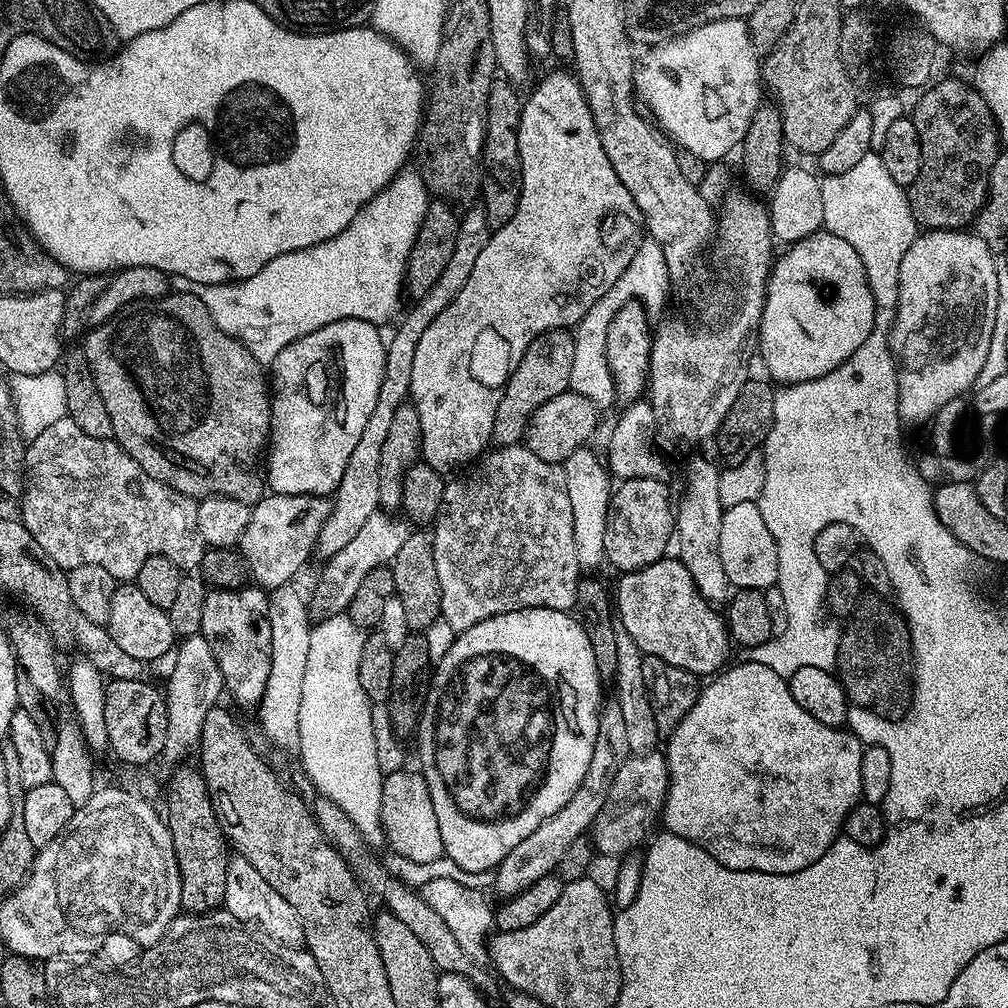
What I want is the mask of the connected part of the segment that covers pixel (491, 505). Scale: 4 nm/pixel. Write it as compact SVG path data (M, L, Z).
M523 443L505 444L492 451L479 457L478 463L471 469L473 472L469 476L464 476L461 480L449 479L445 483L442 506L438 510L434 527L431 529L434 542L434 567L438 570L438 586L442 594L440 614L443 623L448 623L456 634L470 630L470 626L478 626L478 622L486 618L494 618L498 614L506 614L523 608L549 608L559 612L575 609L576 591L582 579L578 550L574 546L574 506L570 506L570 490L566 490L566 474L563 467L550 462L542 462L542 458L538 458L538 454L531 452Z

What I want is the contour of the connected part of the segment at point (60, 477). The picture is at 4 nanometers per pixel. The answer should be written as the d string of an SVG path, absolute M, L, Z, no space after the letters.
M65 418L47 427L46 430L43 430L37 436L31 437L24 453L24 466L26 479L22 493L22 501L24 500L22 519L26 528L30 530L34 542L44 551L45 557L57 569L71 570L87 564L90 566L102 566L102 570L107 570L117 582L132 582L135 581L136 576L142 569L143 563L151 556L156 555L164 556L181 570L199 569L206 551L206 545L202 534L198 530L197 501L191 496L174 490L168 484L163 484L158 478L150 478L150 474L146 474L146 470L142 470L142 466L138 466L138 462L134 462L134 458L130 458L130 454L126 454L126 450L120 447L115 439L86 434L82 430L78 430L78 422Z

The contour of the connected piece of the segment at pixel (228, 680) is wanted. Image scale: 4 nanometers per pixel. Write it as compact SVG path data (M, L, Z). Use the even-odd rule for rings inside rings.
M259 586L243 588L212 588L202 606L202 626L199 635L210 642L218 670L222 670L227 695L232 695L244 708L255 709L266 694L271 666L270 622L268 595Z

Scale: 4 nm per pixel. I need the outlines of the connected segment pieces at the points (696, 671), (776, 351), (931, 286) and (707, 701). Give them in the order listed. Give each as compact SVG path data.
M678 558L668 559L658 559L639 572L630 572L619 577L616 588L614 584L614 612L618 617L619 627L630 634L644 656L662 658L662 662L670 662L670 666L678 666L698 678L711 677L729 663L730 637L725 617L721 613L719 616L716 613L719 611L700 597L684 563Z
M821 230L785 252L771 267L758 333L767 375L781 385L805 383L835 370L862 346L875 324L866 270L845 238Z
M928 230L917 235L906 250L898 277L897 317L891 331L892 353L898 365L900 414L905 421L931 421L946 402L973 391L994 336L998 274L997 257L991 250L987 241L968 230Z
M751 662L744 664L733 663L725 667L719 674L713 675L701 687L700 697L690 706L690 710L678 722L678 726L667 737L668 748L668 796L664 800L662 813L662 824L667 831L676 836L686 838L694 842L702 850L706 850L722 866L733 868L739 872L765 872L775 876L794 874L798 870L806 870L841 835L846 818L850 810L854 810L857 804L861 803L864 791L862 790L862 754L865 745L853 732L844 728L831 728L806 714L798 702L794 702L794 694L790 694L788 682L785 677L774 674L770 666L758 666Z

